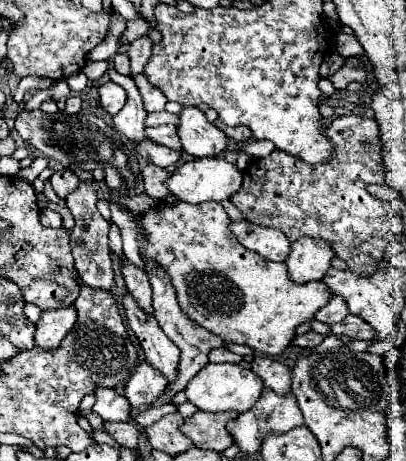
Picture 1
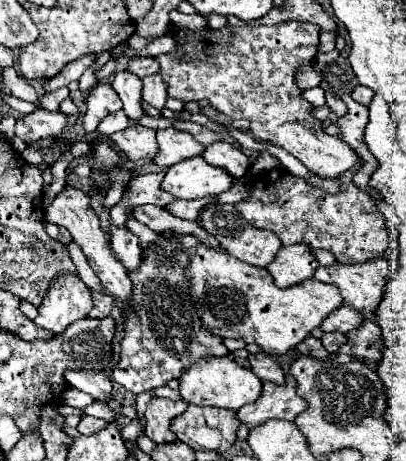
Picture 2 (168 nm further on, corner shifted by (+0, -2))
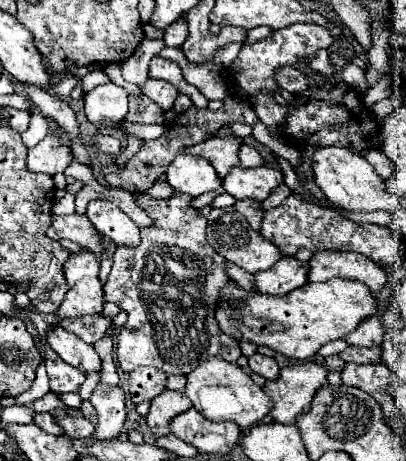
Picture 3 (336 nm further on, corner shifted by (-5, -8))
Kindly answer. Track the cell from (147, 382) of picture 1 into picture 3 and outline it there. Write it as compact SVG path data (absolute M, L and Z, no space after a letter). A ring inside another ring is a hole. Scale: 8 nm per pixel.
M176 192L172 200L156 200L156 204L148 204L148 200L144 200L144 194L138 194L136 202L148 212L154 224L146 230L140 230L140 246L116 248L112 272L108 276L108 282L104 284L104 300L114 302L128 312L128 322L116 336L116 354L120 368L130 374L138 366L152 366L162 370L166 376L186 376L208 356L236 362L240 356L238 340L232 340L232 336L220 332L214 318L218 294L230 278L224 272L224 258L206 242L206 218L212 208L204 206L196 210L190 206L192 196L180 196L180 192Z

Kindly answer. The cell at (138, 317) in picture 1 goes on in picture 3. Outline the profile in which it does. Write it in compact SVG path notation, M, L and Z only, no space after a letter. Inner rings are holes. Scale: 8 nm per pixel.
M64 214L64 216L54 216L52 226L48 228L48 236L52 240L68 238L72 242L78 242L82 248L88 248L98 262L102 262L102 256L106 252L104 246L104 236L94 228L94 224L88 220L86 214Z

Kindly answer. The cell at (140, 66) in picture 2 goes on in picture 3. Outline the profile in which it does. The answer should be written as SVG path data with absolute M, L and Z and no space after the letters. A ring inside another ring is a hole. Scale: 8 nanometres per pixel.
M154 58L150 62L150 78L160 78L160 80L168 80L172 86L178 88L180 94L186 94L192 98L192 102L196 104L196 108L206 108L208 100L198 92L198 88L194 88L192 84L188 84L182 76L182 70L176 62L172 60L164 60L164 58Z

